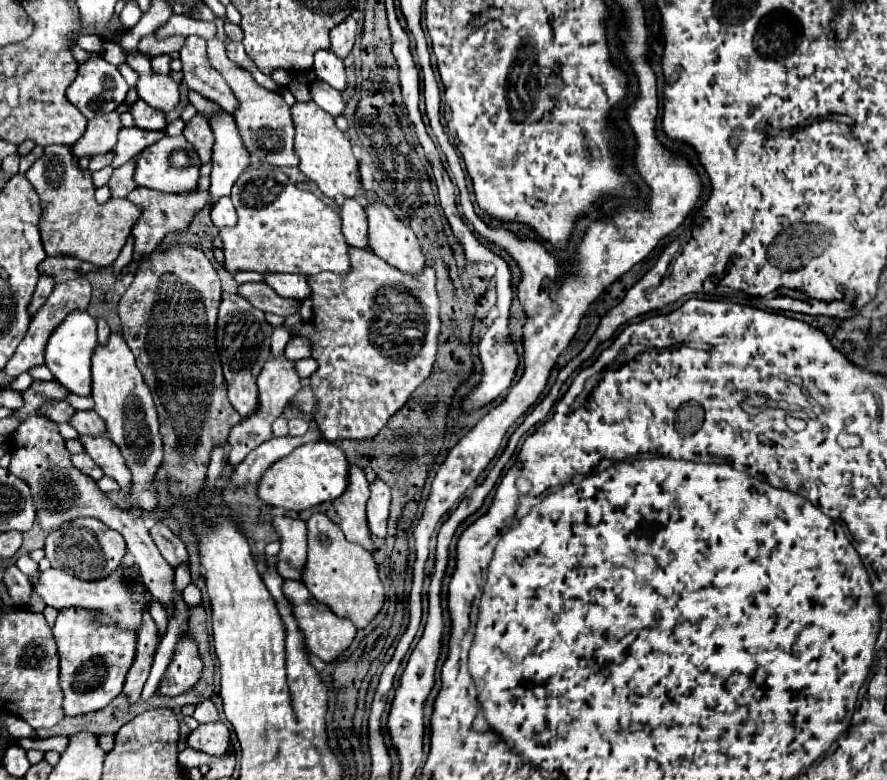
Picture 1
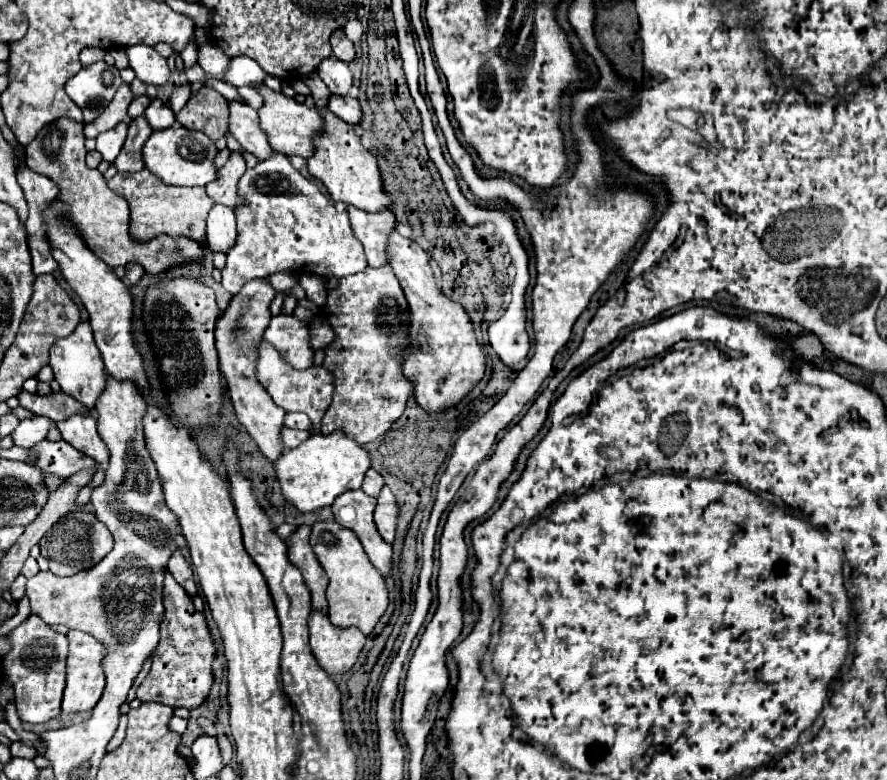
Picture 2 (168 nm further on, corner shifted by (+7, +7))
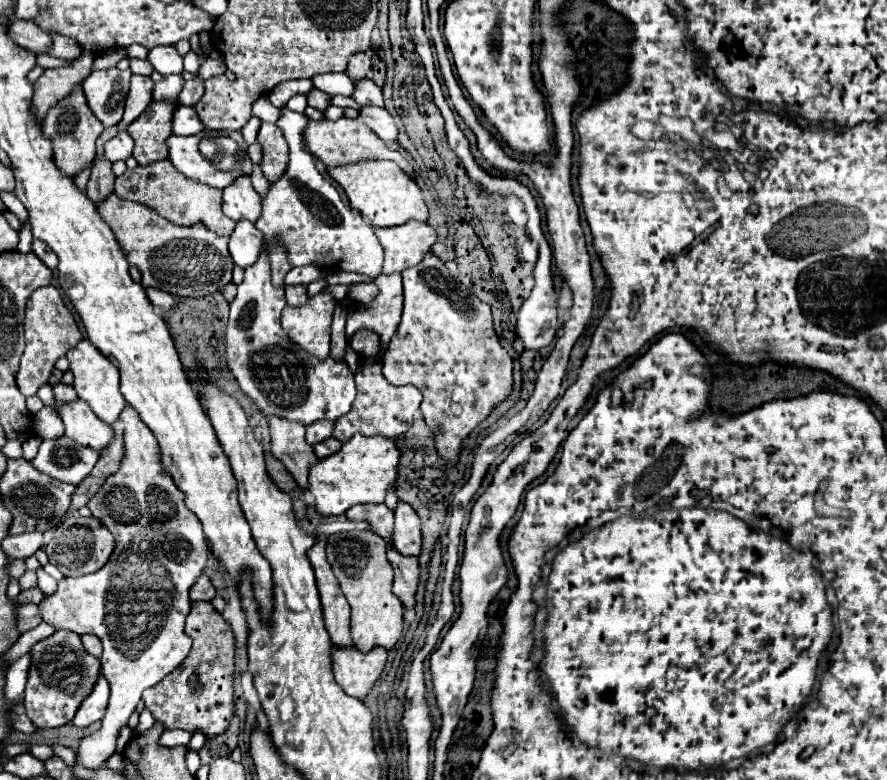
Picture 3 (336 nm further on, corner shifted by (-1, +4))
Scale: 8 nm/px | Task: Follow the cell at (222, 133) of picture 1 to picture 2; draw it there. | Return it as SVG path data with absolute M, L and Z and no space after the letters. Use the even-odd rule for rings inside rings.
M232 153L228 163L218 171L218 179L212 181L210 185L206 185L206 191L212 197L212 201L232 207L232 209L242 205L244 201L238 193L238 181L244 171L246 171L244 157L240 153Z

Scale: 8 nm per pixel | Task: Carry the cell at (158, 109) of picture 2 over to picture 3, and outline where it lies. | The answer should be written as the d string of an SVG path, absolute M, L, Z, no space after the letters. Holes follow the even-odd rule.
M178 104L172 116L172 132L180 136L190 136L198 134L202 130L202 122L192 106L182 106Z

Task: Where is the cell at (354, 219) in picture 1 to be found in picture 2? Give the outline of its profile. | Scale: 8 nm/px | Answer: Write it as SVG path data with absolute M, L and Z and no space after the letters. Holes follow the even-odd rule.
M348 207L350 221L354 235L362 241L368 265L370 267L384 267L390 263L388 259L388 235L396 227L398 219L392 211L386 213L366 213L356 207Z

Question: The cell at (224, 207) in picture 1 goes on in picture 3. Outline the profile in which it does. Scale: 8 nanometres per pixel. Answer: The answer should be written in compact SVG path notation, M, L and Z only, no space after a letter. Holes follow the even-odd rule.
M238 220L234 234L230 234L228 242L230 256L236 266L246 268L252 266L262 252L262 234L256 230L256 226L248 220Z

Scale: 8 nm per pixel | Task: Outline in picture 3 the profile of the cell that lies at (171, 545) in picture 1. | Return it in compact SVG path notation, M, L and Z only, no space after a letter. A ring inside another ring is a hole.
M202 574L196 582L194 582L194 588L190 588L190 598L192 602L198 602L198 600L204 600L204 602L210 602L214 598L214 586L210 584L208 576Z

